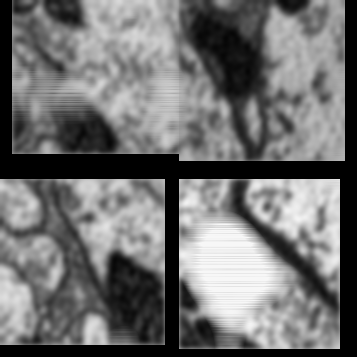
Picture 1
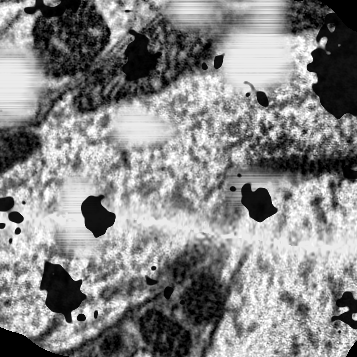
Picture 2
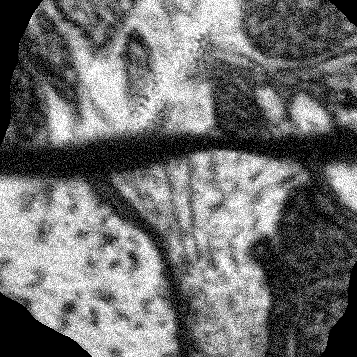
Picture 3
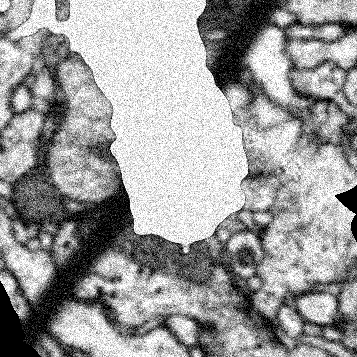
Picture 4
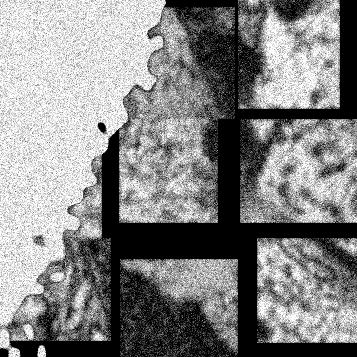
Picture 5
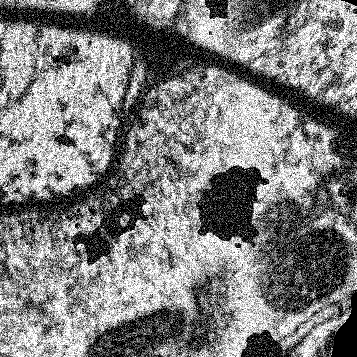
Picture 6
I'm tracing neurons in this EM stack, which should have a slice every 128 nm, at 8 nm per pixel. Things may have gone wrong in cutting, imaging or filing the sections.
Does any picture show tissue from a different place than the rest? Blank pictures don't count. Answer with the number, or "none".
4

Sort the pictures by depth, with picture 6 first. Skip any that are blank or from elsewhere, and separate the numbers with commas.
6, 2, 5, 1, 3

